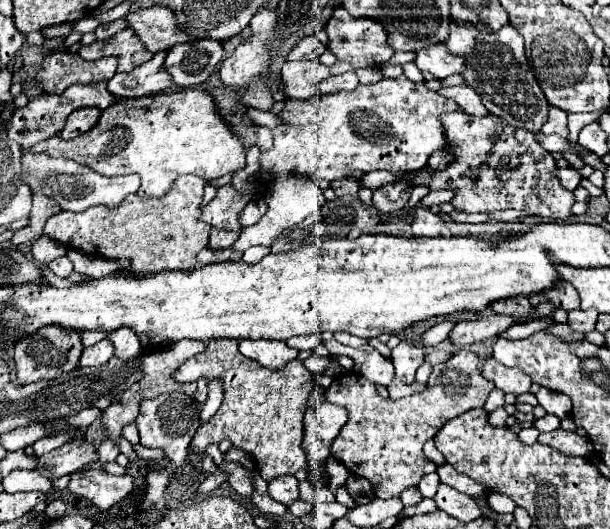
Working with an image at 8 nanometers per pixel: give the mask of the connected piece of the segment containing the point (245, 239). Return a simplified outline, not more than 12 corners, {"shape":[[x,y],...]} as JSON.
{"shape":[[280,175],[264,195],[256,225],[240,231],[234,251],[270,247],[280,231],[320,213],[320,187]]}

